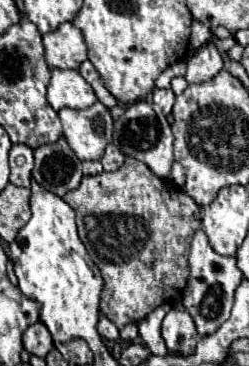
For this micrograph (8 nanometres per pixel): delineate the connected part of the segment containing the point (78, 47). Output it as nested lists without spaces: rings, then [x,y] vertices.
[[[62,22],[56,30],[42,36],[48,68],[78,68],[86,60],[86,44],[72,22]]]

